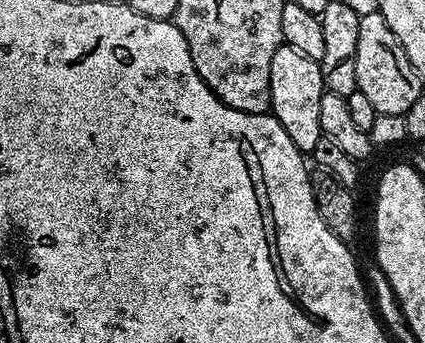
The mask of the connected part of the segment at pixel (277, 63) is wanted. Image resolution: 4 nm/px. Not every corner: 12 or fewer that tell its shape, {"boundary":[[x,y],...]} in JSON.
{"boundary":[[283,43],[270,113],[303,155],[323,137],[322,66]]}

